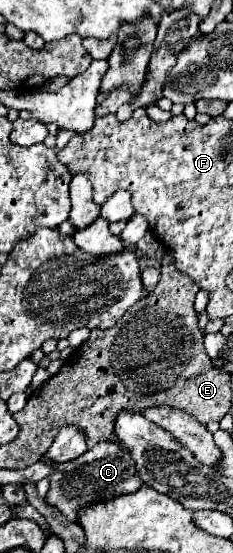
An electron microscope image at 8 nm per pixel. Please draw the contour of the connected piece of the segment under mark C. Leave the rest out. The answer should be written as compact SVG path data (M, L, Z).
M97 443L93 449L85 451L75 461L69 461L65 465L57 465L59 471L51 475L51 489L47 493L47 501L55 505L67 519L77 521L77 509L83 507L89 501L97 499L113 499L125 493L137 491L143 481L137 475L135 461L131 459L129 451L123 451L115 443Z

